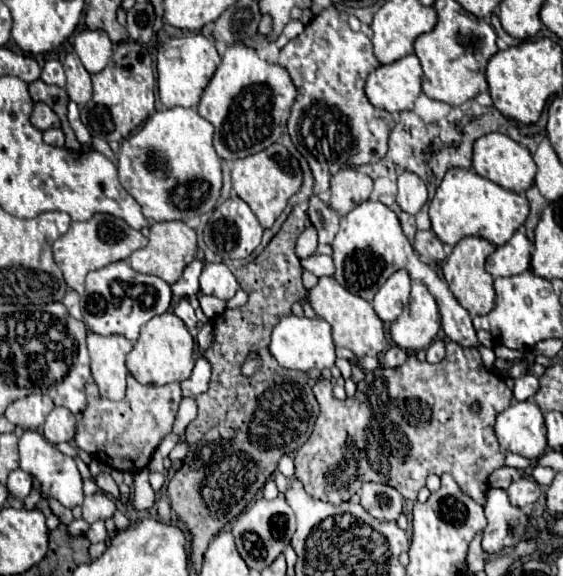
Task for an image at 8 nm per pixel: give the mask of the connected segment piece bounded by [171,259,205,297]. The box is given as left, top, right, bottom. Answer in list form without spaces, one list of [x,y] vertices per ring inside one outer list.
[[[193,259],[193,261],[185,267],[185,271],[183,271],[181,279],[179,279],[177,283],[173,283],[173,285],[171,285],[171,291],[173,291],[175,295],[179,295],[179,297],[197,295],[197,293],[199,293],[199,275],[201,275],[203,267],[205,267],[205,263],[203,263],[203,261]]]

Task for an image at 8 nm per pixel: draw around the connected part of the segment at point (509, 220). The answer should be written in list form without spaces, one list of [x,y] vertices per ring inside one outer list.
[[[449,169],[443,183],[437,187],[433,201],[429,203],[433,231],[447,245],[455,245],[459,239],[475,235],[501,247],[525,223],[527,215],[529,201],[521,193],[507,191],[501,185],[477,175],[475,171],[465,169]]]

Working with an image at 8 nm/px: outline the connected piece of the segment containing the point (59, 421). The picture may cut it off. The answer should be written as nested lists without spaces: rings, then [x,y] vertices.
[[[55,407],[45,425],[43,425],[43,435],[49,443],[57,445],[57,443],[63,443],[63,441],[71,441],[75,437],[75,415],[65,409],[65,407]]]

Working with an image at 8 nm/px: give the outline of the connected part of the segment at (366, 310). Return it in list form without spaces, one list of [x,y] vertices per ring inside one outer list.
[[[319,277],[319,283],[309,291],[309,303],[311,303],[313,311],[331,325],[335,345],[351,349],[357,359],[367,357],[367,355],[377,357],[385,349],[383,323],[377,317],[373,305],[367,303],[365,299],[349,293],[333,277]]]

